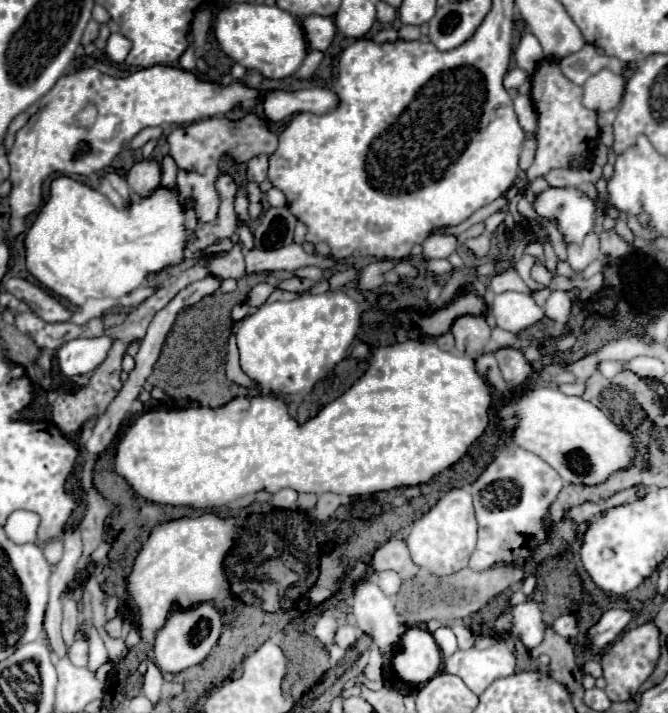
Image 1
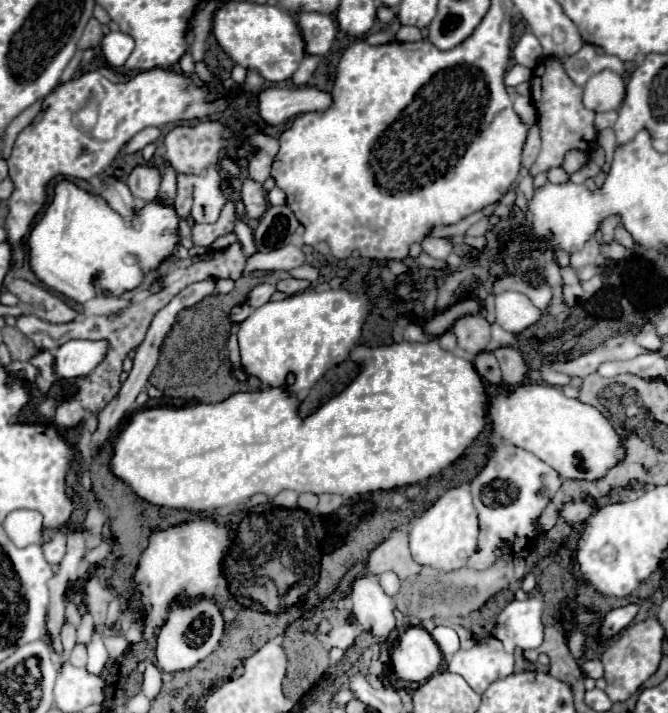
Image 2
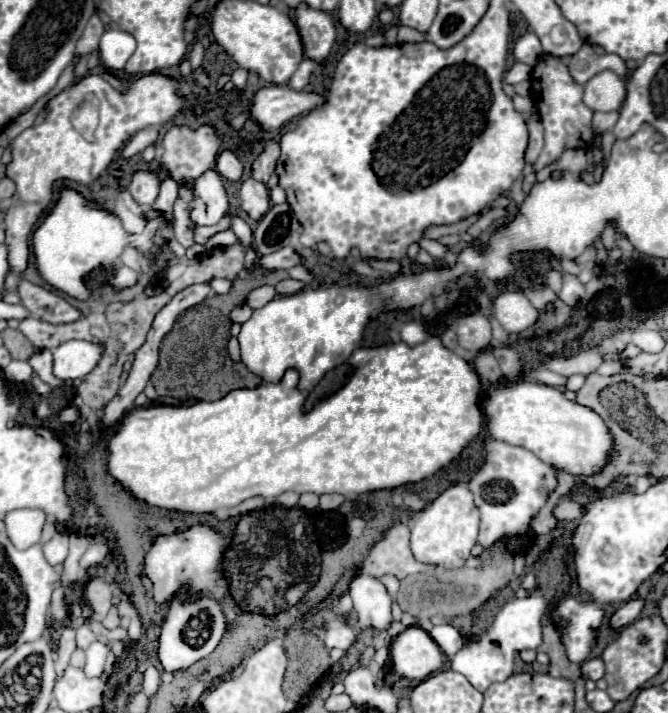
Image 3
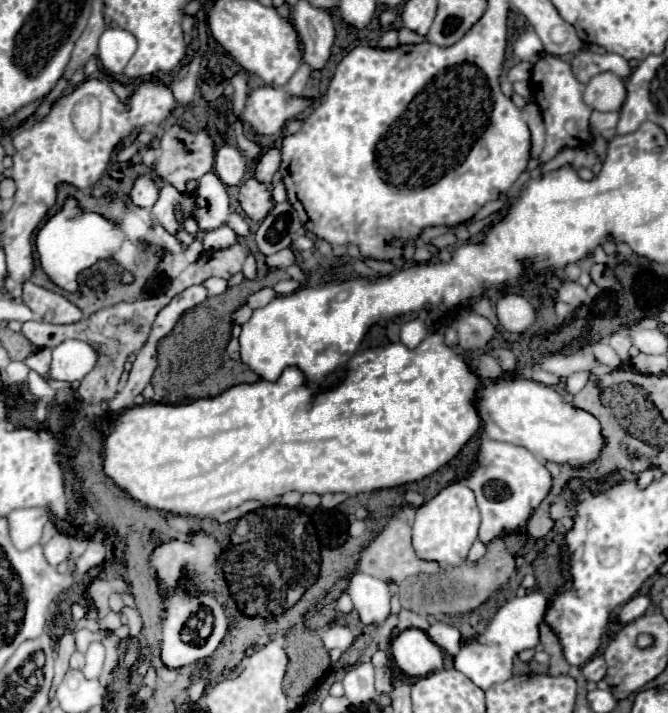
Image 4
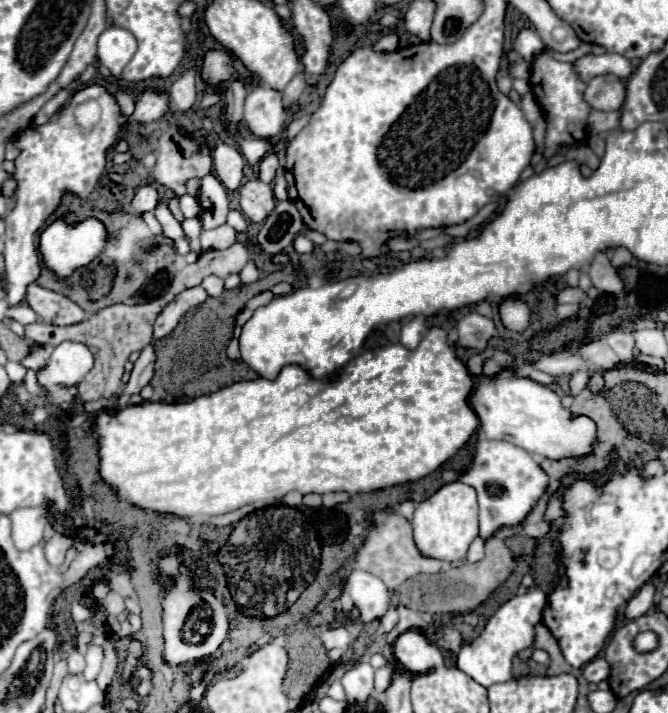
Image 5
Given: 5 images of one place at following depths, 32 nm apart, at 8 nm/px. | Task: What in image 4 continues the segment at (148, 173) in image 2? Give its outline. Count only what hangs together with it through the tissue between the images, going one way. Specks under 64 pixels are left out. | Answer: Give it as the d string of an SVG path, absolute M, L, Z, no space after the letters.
M138 176L130 190L130 198L136 206L152 208L158 198L158 184L152 176Z

